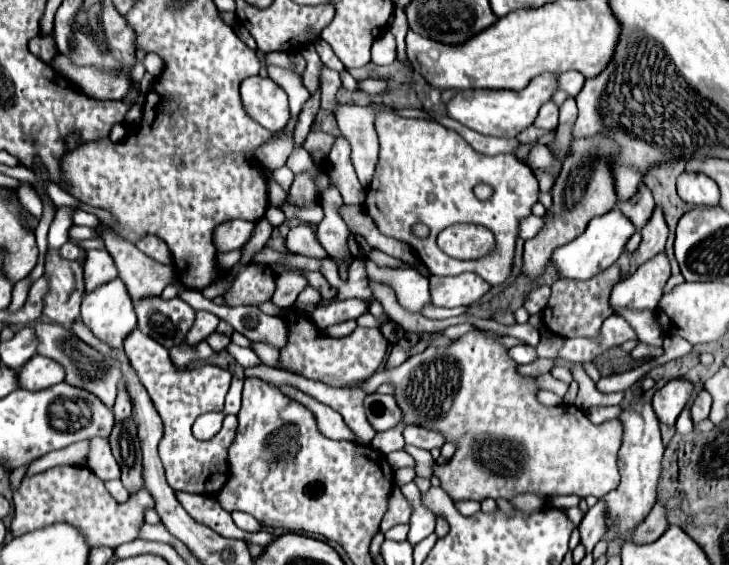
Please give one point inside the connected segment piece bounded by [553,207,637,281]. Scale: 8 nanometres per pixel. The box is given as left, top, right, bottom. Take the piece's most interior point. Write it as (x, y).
(604, 240)

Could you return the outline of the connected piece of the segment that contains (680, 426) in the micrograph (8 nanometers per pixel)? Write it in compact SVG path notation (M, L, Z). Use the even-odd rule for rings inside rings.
M685 407L675 423L677 427L677 433L691 433L693 431L693 421L691 421L691 413L689 413L689 407Z

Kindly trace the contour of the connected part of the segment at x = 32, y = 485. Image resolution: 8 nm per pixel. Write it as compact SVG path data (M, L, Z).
M51 467L33 477L25 475L19 487L13 491L13 515L9 531L13 537L19 537L29 531L43 529L45 525L67 523L83 533L89 547L115 549L137 539L137 533L143 525L145 507L153 507L153 497L145 489L135 493L135 497L129 497L129 501L117 503L105 489L103 481L89 467Z

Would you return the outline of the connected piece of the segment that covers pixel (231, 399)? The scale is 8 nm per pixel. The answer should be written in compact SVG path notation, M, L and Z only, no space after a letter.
M233 377L229 393L225 397L225 413L233 413L235 415L239 411L239 407L241 407L241 389L243 389L243 379Z

